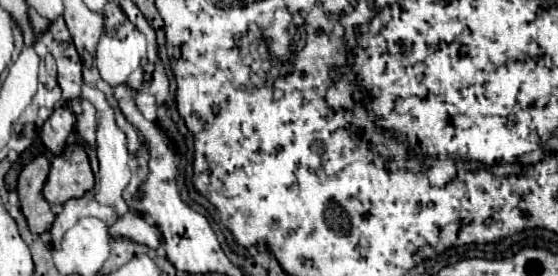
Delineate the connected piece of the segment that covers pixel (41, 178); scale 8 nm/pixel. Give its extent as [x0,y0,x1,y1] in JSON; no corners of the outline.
[17,155,53,233]

